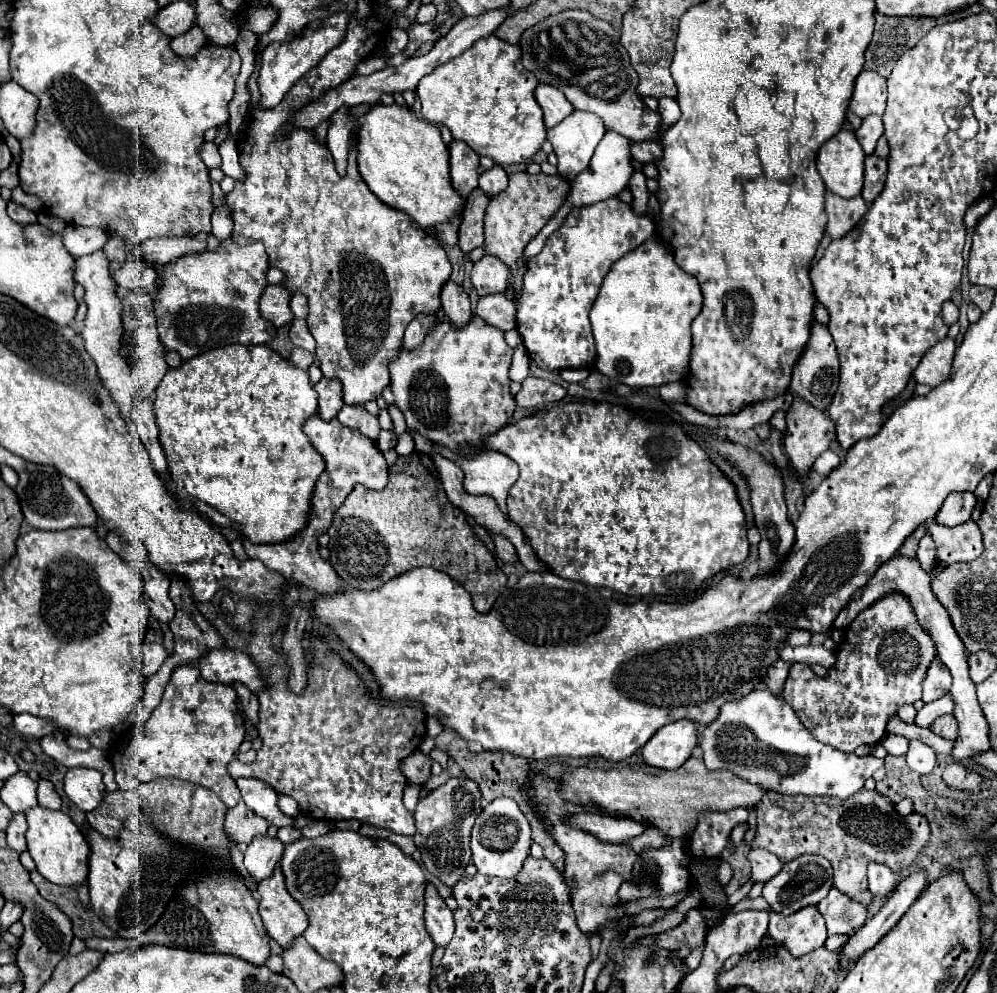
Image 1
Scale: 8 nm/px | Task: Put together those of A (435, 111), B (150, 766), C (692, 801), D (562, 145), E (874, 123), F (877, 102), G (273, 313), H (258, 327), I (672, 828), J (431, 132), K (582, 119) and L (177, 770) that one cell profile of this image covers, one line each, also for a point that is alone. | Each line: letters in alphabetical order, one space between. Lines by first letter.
A
B L
C I
D K
E
F
G
H
J

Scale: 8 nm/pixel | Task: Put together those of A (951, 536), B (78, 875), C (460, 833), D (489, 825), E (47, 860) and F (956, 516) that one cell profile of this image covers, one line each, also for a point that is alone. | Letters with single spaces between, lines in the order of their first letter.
A
B E
C
D
F

